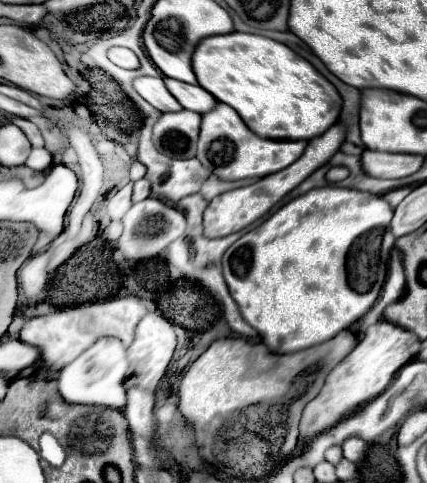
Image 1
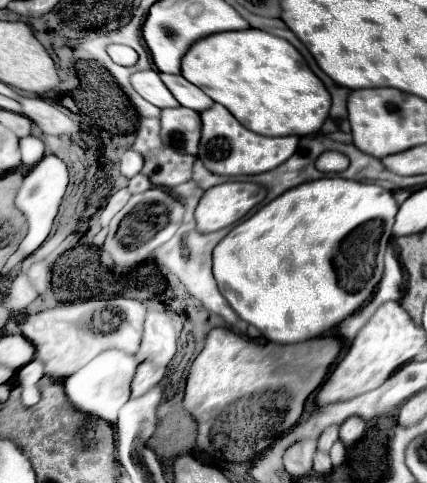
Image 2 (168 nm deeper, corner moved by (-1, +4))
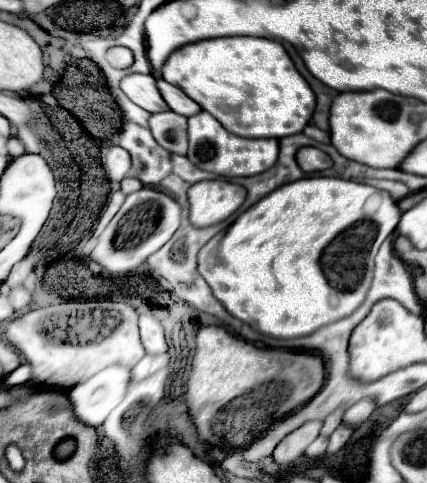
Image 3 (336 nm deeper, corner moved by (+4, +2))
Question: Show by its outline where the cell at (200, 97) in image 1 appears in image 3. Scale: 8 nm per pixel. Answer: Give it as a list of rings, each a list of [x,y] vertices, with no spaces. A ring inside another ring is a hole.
[[[157,79],[157,87],[161,89],[161,95],[167,101],[167,105],[171,107],[171,111],[181,113],[185,117],[191,117],[191,115],[201,113],[201,107],[191,97],[187,97],[179,87],[167,83],[165,79]]]

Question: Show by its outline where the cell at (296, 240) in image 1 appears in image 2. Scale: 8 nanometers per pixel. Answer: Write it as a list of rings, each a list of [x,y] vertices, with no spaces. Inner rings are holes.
[[[324,177],[302,183],[252,217],[236,225],[212,251],[212,273],[220,293],[230,307],[254,325],[272,343],[300,343],[336,327],[342,319],[356,313],[372,295],[384,269],[384,251],[388,247],[398,203],[388,201],[392,191],[380,189],[376,183],[348,181],[340,177]]]

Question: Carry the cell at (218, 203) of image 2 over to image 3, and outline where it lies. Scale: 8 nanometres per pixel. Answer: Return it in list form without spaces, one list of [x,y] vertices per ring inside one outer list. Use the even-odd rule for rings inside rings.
[[[223,179],[199,181],[189,189],[189,221],[193,227],[211,227],[231,217],[245,201],[247,191]]]

